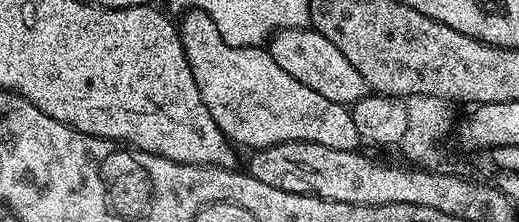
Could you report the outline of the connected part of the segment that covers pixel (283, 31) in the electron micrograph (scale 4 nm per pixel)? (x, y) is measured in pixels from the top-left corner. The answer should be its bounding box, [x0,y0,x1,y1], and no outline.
[269,26,369,106]

